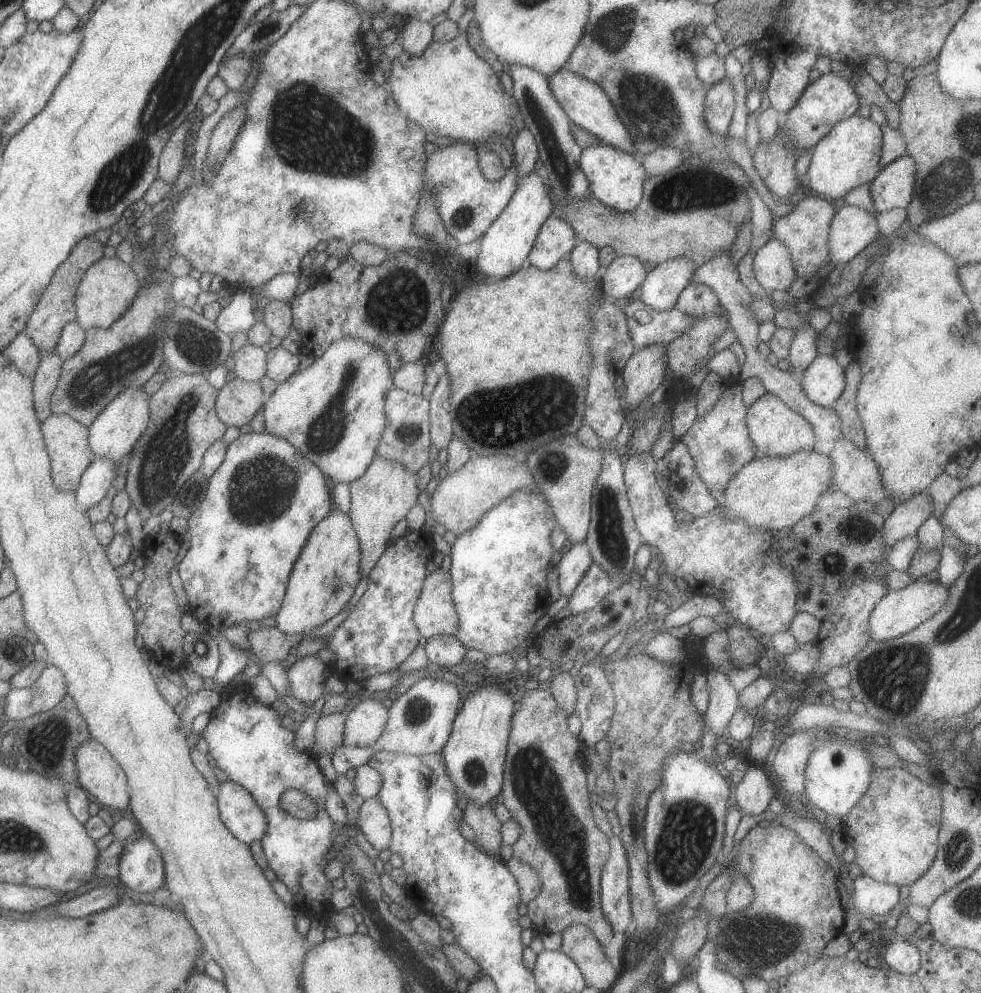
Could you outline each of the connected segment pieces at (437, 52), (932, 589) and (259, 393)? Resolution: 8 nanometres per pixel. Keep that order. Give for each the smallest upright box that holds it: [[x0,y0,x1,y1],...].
[[387,32,526,145],[868,578,949,641],[216,375,265,428]]

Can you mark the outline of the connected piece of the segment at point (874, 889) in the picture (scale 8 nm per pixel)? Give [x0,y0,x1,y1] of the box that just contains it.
[843,876,900,936]

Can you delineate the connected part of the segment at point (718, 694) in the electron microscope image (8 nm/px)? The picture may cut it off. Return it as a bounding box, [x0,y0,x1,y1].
[703,669,740,740]

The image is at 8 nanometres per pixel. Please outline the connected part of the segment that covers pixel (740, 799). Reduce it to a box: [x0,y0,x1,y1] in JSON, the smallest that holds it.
[733,763,776,815]

